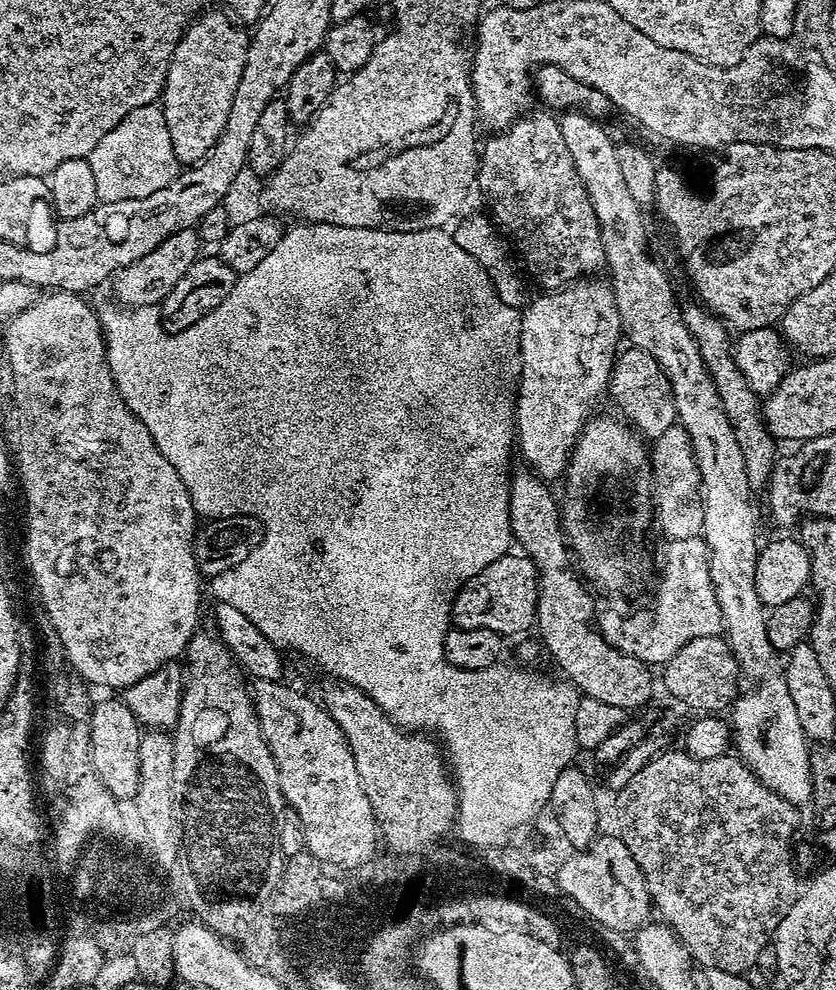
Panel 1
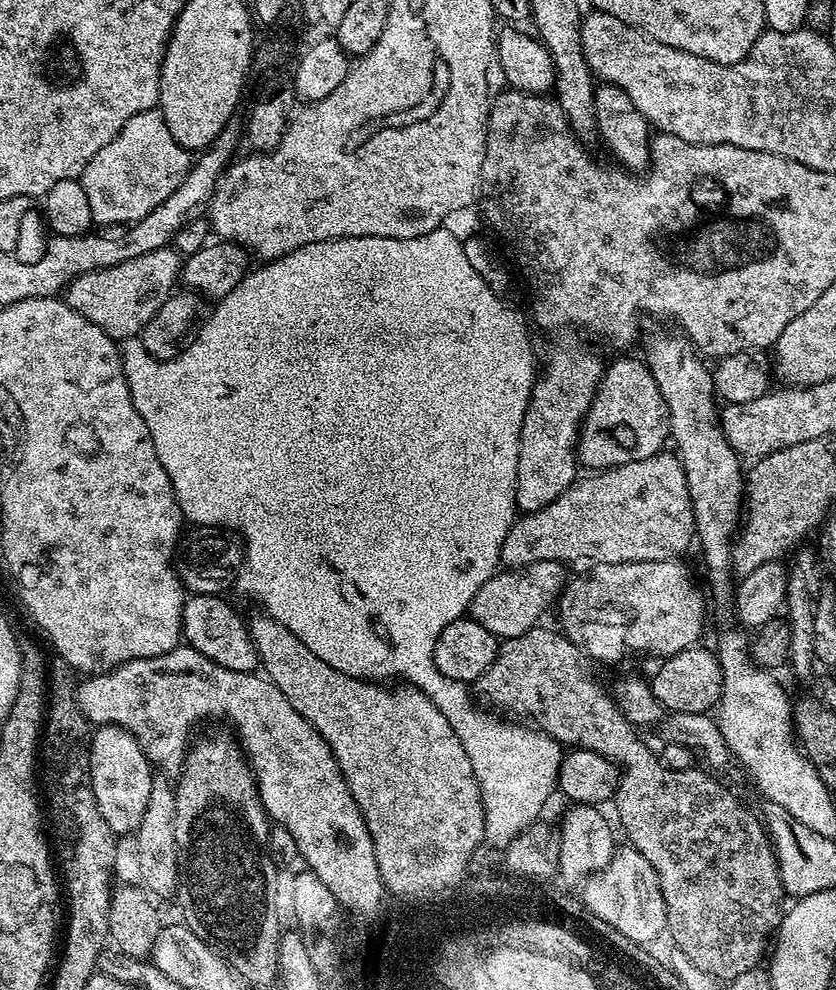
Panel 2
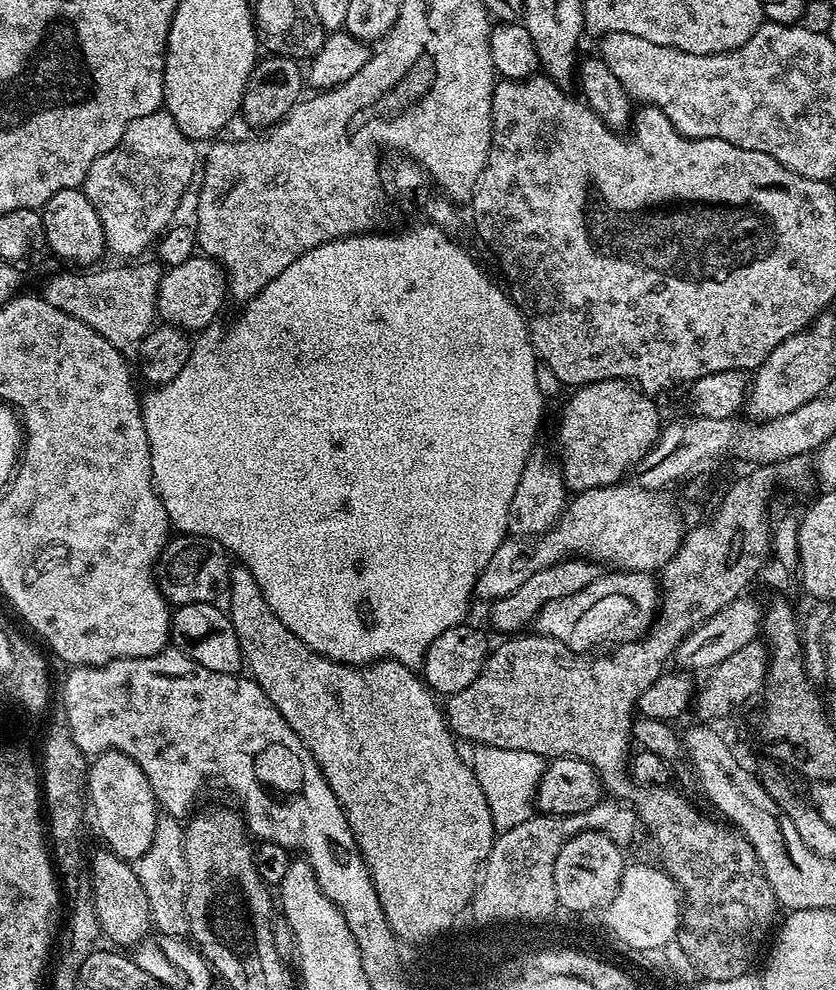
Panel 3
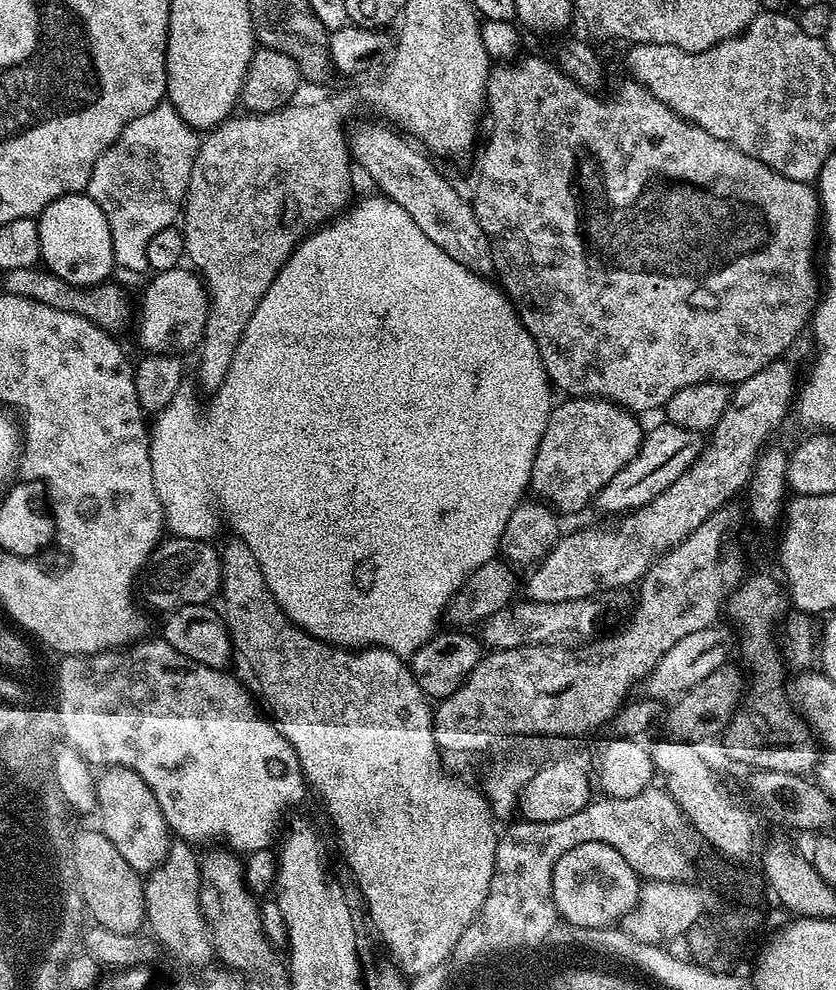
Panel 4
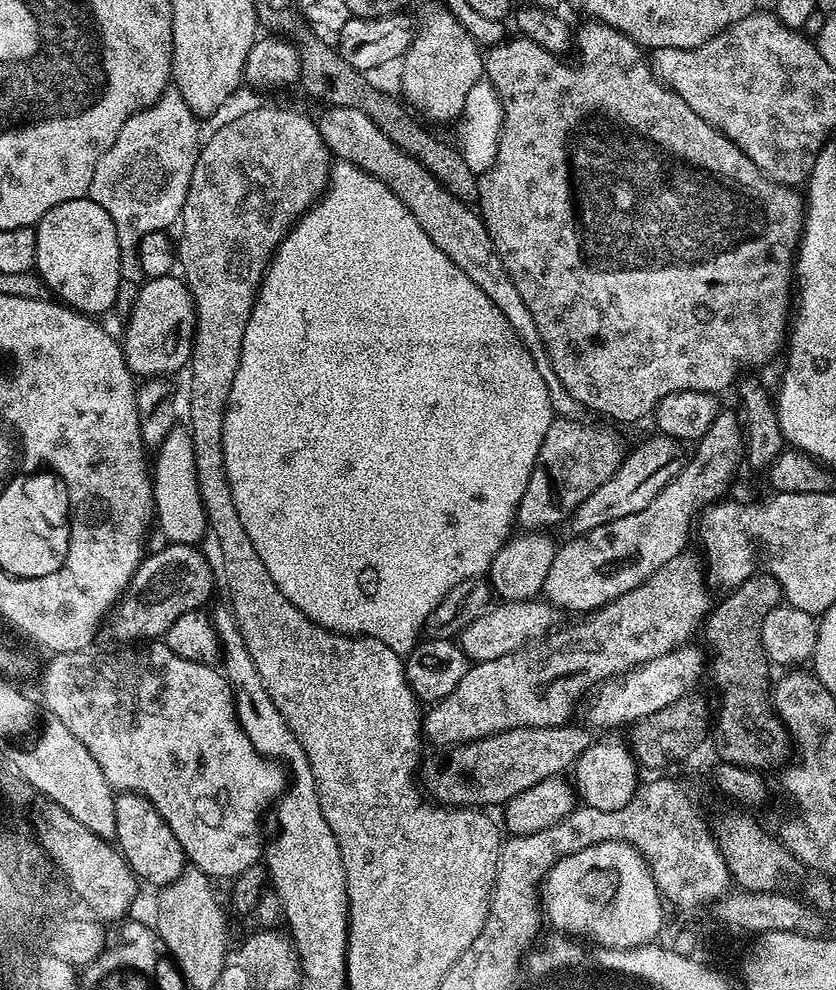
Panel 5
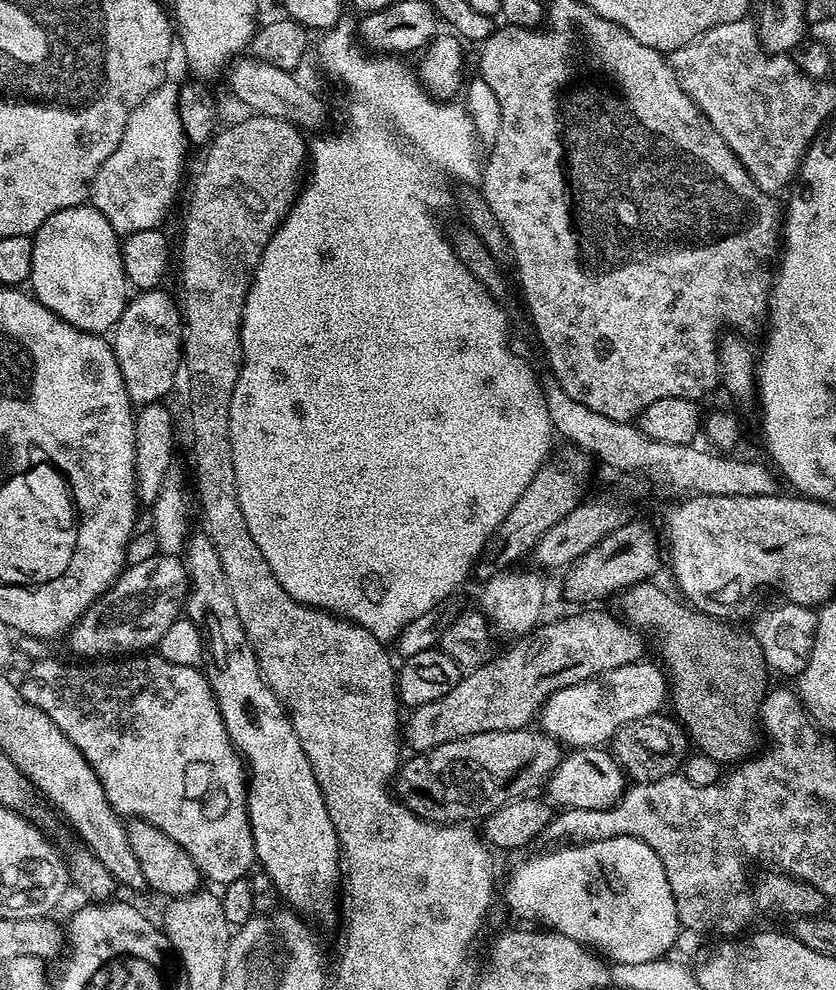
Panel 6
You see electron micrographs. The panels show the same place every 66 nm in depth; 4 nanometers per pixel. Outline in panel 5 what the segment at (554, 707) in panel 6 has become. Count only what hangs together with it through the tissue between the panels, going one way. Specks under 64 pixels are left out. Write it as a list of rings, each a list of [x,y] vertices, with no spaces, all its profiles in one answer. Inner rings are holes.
[[[692,647],[676,648],[673,652],[662,654],[650,662],[639,664],[637,668],[632,668],[619,678],[597,684],[586,696],[588,705],[584,708],[584,716],[589,720],[587,723],[593,729],[618,728],[622,724],[632,726],[636,721],[655,714],[683,696],[689,695],[695,689],[692,687],[699,682],[700,675],[703,672],[705,675],[706,672],[705,649]]]

